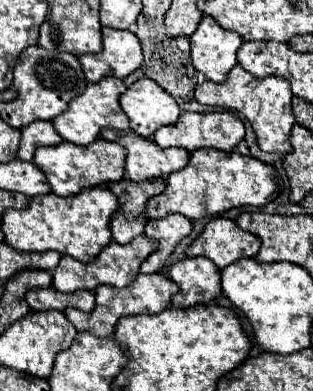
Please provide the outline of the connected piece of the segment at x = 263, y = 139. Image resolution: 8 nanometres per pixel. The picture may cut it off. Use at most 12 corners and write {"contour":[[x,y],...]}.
{"contour":[[235,65],[195,87],[203,105],[243,113],[261,151],[287,155],[295,117],[281,77]]}

